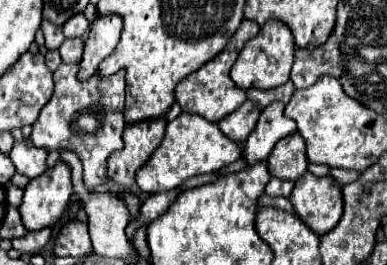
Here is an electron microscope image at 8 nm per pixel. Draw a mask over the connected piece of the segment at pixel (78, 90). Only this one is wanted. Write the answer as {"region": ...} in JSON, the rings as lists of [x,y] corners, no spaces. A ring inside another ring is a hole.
{"region":[[[62,64],[54,72],[56,90],[54,90],[50,102],[42,108],[38,120],[34,122],[30,140],[48,150],[72,150],[74,154],[78,154],[78,158],[82,160],[82,166],[84,166],[84,184],[86,184],[86,188],[90,188],[90,192],[94,192],[98,186],[102,186],[108,180],[106,162],[108,162],[110,154],[124,148],[122,132],[126,126],[124,124],[124,86],[126,86],[124,74],[126,72],[120,70],[108,78],[100,78],[94,74],[86,82],[80,82],[76,78],[76,72],[78,72],[78,64]],[[88,110],[90,112],[100,110],[100,114],[106,120],[110,120],[110,126],[100,126],[94,134],[86,134],[78,126],[72,126],[76,122],[78,114],[88,112]]]}

